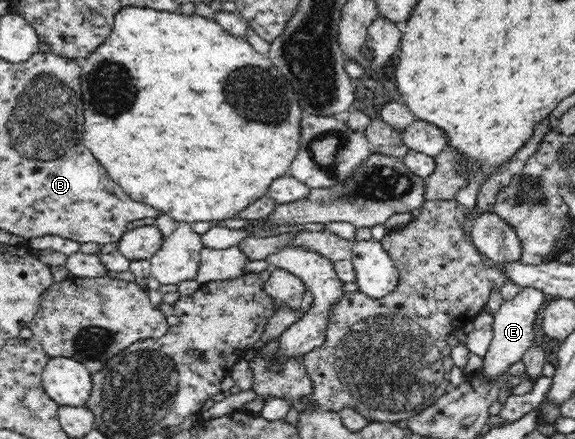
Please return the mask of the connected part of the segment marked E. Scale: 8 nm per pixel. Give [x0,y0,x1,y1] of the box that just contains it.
[480,287,546,381]

